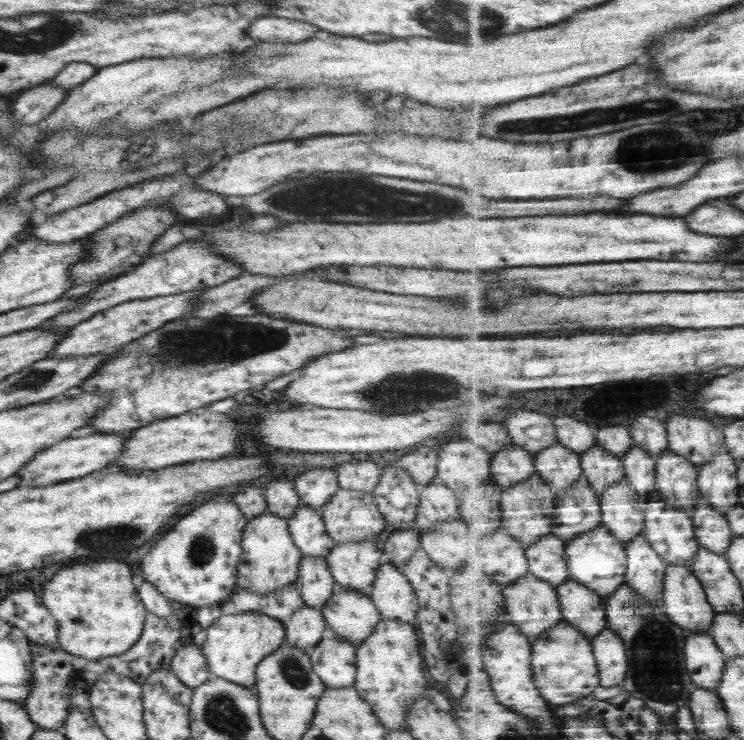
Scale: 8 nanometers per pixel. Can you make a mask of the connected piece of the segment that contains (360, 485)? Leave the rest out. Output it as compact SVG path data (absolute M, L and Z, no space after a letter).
M346 462L336 468L337 483L346 490L372 493L383 473L375 462Z

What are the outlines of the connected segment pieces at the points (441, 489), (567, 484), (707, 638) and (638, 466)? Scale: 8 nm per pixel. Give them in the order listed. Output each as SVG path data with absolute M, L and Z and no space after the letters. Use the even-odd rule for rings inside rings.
M437 479L420 488L419 505L413 528L430 530L440 522L459 519L459 499L455 492Z
M557 441L535 457L537 473L543 476L557 496L570 490L585 474L583 456Z
M693 632L687 637L687 665L697 686L708 690L719 690L727 672L728 656L723 653L711 632Z
M635 445L624 458L627 477L639 491L644 502L648 503L657 488L657 457Z

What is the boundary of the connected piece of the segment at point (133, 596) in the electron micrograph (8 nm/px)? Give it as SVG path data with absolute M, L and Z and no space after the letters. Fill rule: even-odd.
M94 559L88 560L88 564L74 564L70 568L62 568L54 578L48 578L48 584L44 586L42 594L44 606L50 610L52 616L58 621L59 633L57 641L59 648L73 654L96 660L107 656L124 654L139 638L143 631L147 610L140 600L137 588L132 583L130 566L118 560Z

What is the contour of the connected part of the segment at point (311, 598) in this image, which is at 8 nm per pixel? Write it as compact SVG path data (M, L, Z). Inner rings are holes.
M324 556L301 557L294 583L299 588L304 604L318 610L325 606L336 585Z

